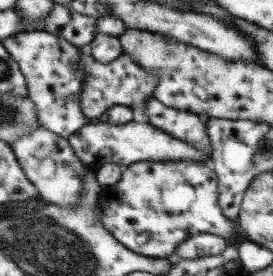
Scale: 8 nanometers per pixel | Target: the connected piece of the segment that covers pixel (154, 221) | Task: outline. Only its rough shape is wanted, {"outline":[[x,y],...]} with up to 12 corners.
{"outline":[[133,162],[95,211],[136,254],[170,260],[200,232],[227,241],[207,164]]}

